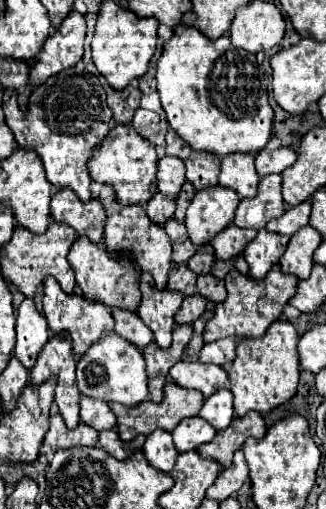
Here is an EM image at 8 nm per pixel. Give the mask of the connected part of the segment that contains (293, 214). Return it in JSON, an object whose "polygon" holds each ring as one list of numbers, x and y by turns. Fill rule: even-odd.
{"polygon":[[304,201,304,203,296,205,296,209,286,209,286,213,282,217,278,217,276,221,268,221,266,231,292,237,298,229,308,225,308,217,310,217,310,203]]}

